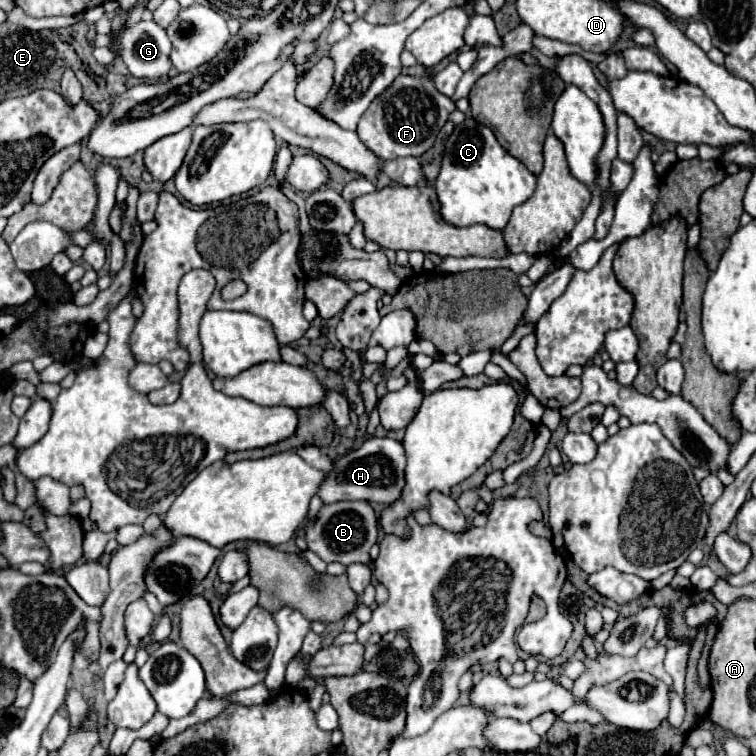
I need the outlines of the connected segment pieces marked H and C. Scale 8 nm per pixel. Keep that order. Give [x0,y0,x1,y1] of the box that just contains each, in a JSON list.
[[317,438,405,504],[435,116,537,230]]

